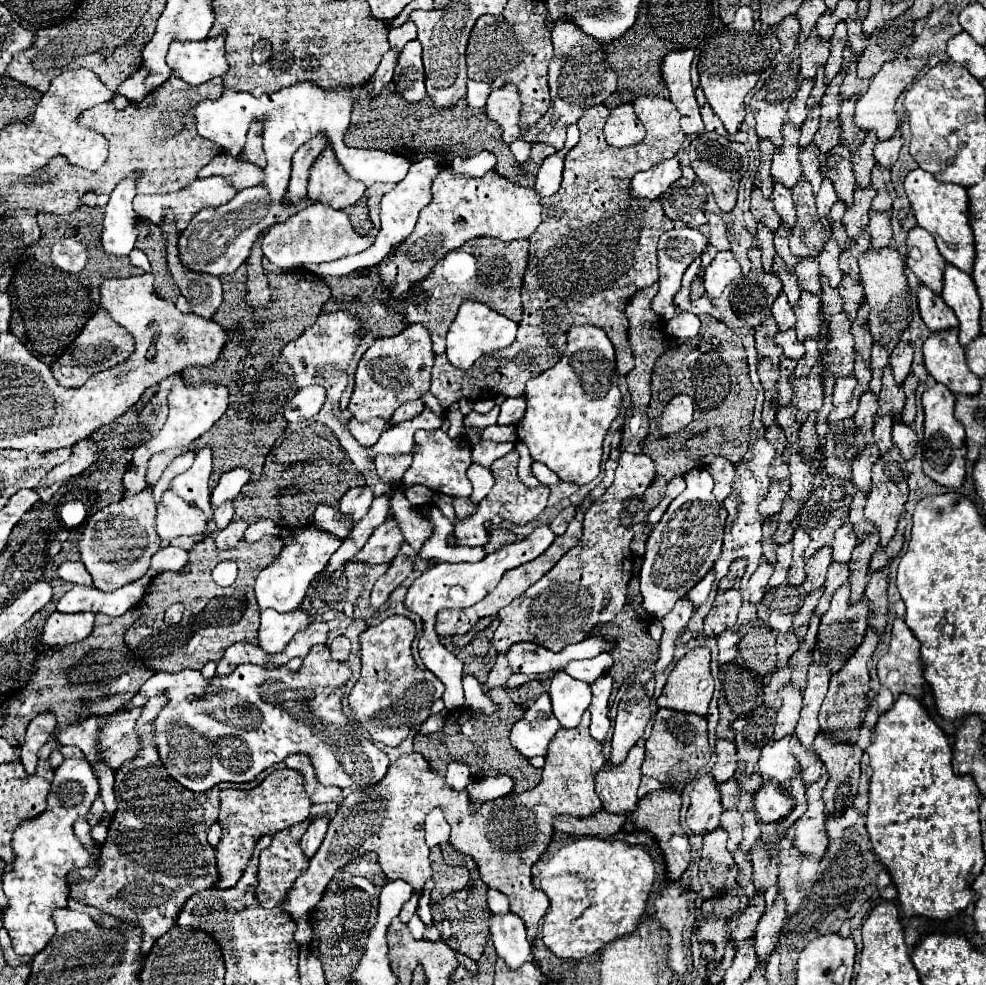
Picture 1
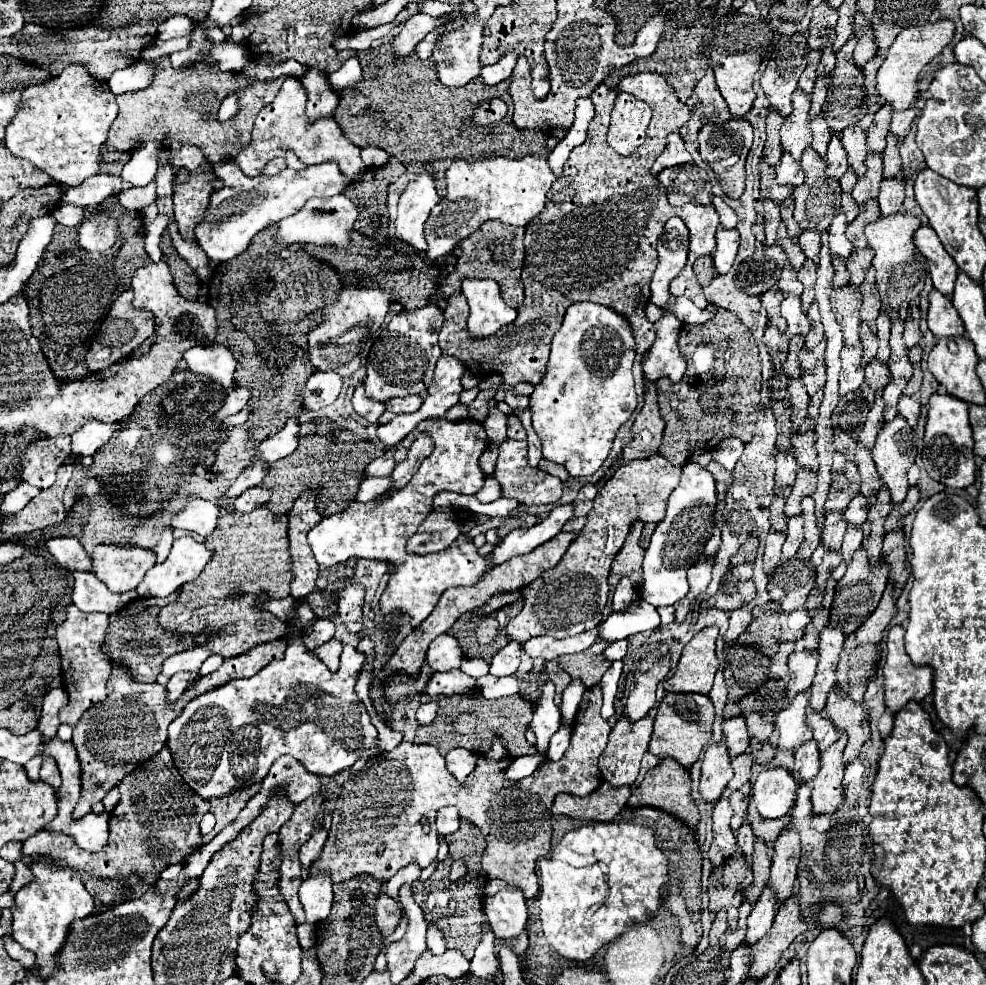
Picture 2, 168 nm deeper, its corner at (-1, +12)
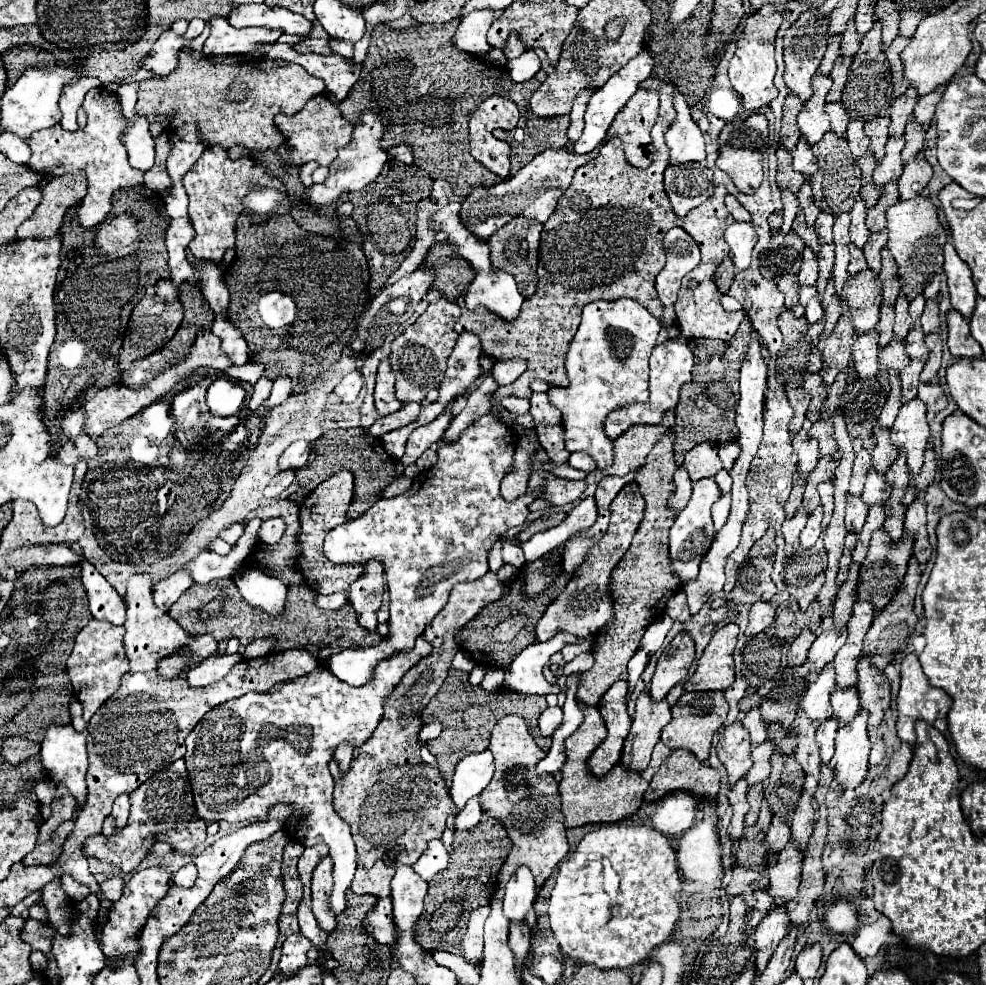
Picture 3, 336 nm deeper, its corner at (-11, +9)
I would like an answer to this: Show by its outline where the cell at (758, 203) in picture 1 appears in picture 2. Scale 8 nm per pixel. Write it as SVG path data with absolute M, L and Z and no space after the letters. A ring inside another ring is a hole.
M763 164L761 168L761 196L773 202L783 202L785 198L791 196L793 188L791 186L781 186L775 182L775 170L769 168L767 164Z

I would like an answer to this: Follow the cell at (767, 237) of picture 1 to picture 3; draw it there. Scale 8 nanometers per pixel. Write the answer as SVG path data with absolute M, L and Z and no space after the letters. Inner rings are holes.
M789 189L783 191L783 225L781 225L781 231L783 233L789 233L791 231L791 225L793 225L793 219L799 211L799 201L797 201L797 195L791 193Z

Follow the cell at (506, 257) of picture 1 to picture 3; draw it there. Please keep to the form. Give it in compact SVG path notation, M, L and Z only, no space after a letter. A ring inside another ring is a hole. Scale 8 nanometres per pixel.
M525 217L513 219L507 223L503 229L499 229L495 235L489 237L489 247L491 247L491 261L497 269L503 269L511 273L517 279L521 295L527 299L535 293L535 269L539 261L539 237L541 237L543 225L539 221L531 221Z

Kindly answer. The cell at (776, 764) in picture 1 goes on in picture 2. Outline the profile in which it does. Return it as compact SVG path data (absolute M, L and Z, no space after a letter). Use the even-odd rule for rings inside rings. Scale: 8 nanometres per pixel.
M799 694L793 702L787 704L777 714L775 732L777 732L777 750L795 750L803 742L811 740L811 730L805 724L805 710L807 710L807 694Z

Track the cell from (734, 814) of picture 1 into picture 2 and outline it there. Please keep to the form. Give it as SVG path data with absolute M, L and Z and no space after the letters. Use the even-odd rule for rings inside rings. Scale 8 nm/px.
M737 790L737 792L729 794L729 802L731 802L733 810L735 810L733 820L731 820L731 828L733 828L733 832L737 832L743 818L745 818L745 814L747 814L747 796L741 790Z

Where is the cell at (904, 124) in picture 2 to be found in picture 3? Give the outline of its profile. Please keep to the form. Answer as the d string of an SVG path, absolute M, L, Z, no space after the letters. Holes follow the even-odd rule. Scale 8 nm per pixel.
M935 89L935 91L929 93L927 97L921 97L921 99L917 101L917 105L915 105L913 119L919 121L919 123L923 123L923 125L929 125L931 119L933 119L933 115L935 115L935 105L939 103L941 95L943 95L943 89Z

